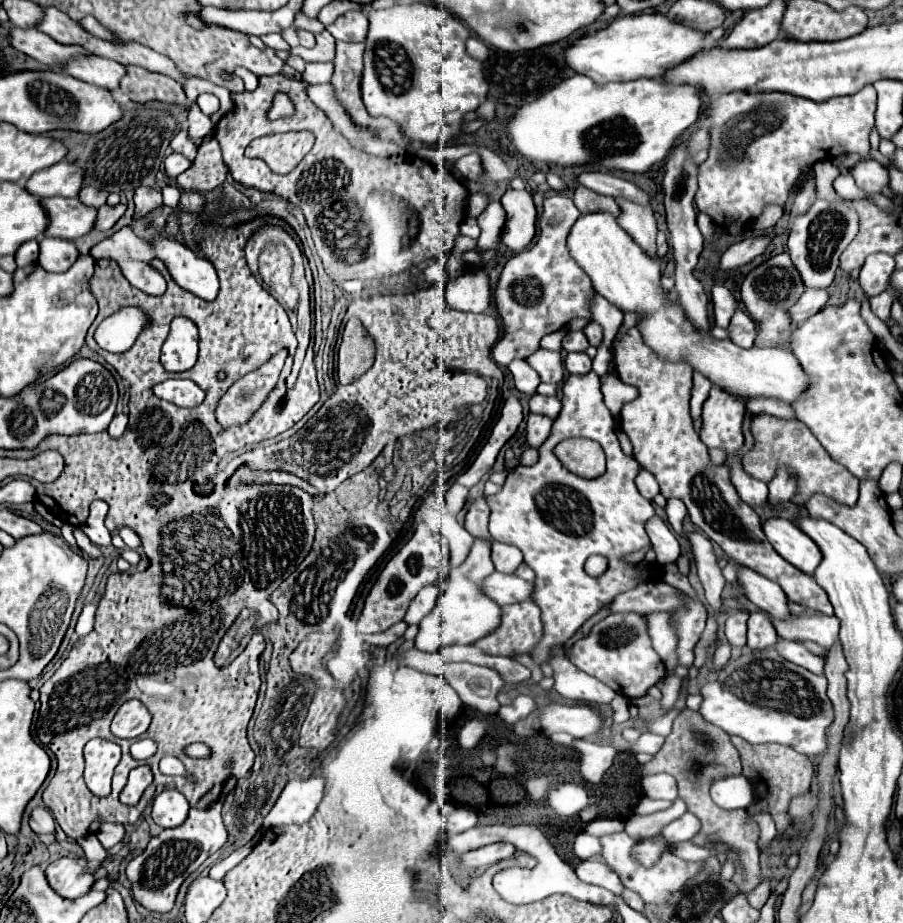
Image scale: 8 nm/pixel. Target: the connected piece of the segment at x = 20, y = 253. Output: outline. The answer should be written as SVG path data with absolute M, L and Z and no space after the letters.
M34 239L26 241L16 251L16 263L18 263L18 267L26 267L30 263L36 263L36 259L38 259L38 241L34 241Z

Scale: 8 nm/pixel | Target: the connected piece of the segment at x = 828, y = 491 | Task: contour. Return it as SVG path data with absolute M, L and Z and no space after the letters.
M752 415L752 435L756 439L756 445L742 459L744 471L758 481L770 483L776 475L776 469L780 465L786 465L796 477L798 491L792 497L792 503L796 507L806 507L806 501L816 493L822 493L828 499L834 499L836 503L848 507L852 507L858 501L858 477L854 477L844 465L836 463L804 423L786 421L770 415Z

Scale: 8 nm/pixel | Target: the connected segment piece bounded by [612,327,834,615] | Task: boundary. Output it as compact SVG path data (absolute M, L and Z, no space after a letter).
M638 327L626 329L624 333L618 329L612 349L620 381L634 385L640 393L638 399L622 407L622 431L634 445L634 459L656 477L660 493L666 499L682 499L688 507L692 523L698 525L698 529L706 533L708 539L718 543L722 551L736 563L742 563L744 567L750 567L766 579L778 583L792 603L820 611L824 615L834 615L828 595L816 583L816 579L796 569L774 551L774 547L762 531L760 517L750 505L746 505L738 497L730 481L730 467L714 465L710 461L708 447L700 441L698 433L694 431L688 407L692 389L692 367L684 361L670 363L654 351L650 351Z

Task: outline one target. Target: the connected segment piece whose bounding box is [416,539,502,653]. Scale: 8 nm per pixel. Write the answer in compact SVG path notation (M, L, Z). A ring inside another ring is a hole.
M474 541L468 559L450 571L448 585L440 593L436 607L420 621L420 631L416 635L416 649L420 651L438 651L442 645L470 645L478 639L490 635L500 625L500 605L482 593L480 583L494 573L494 563L490 559L490 545Z

